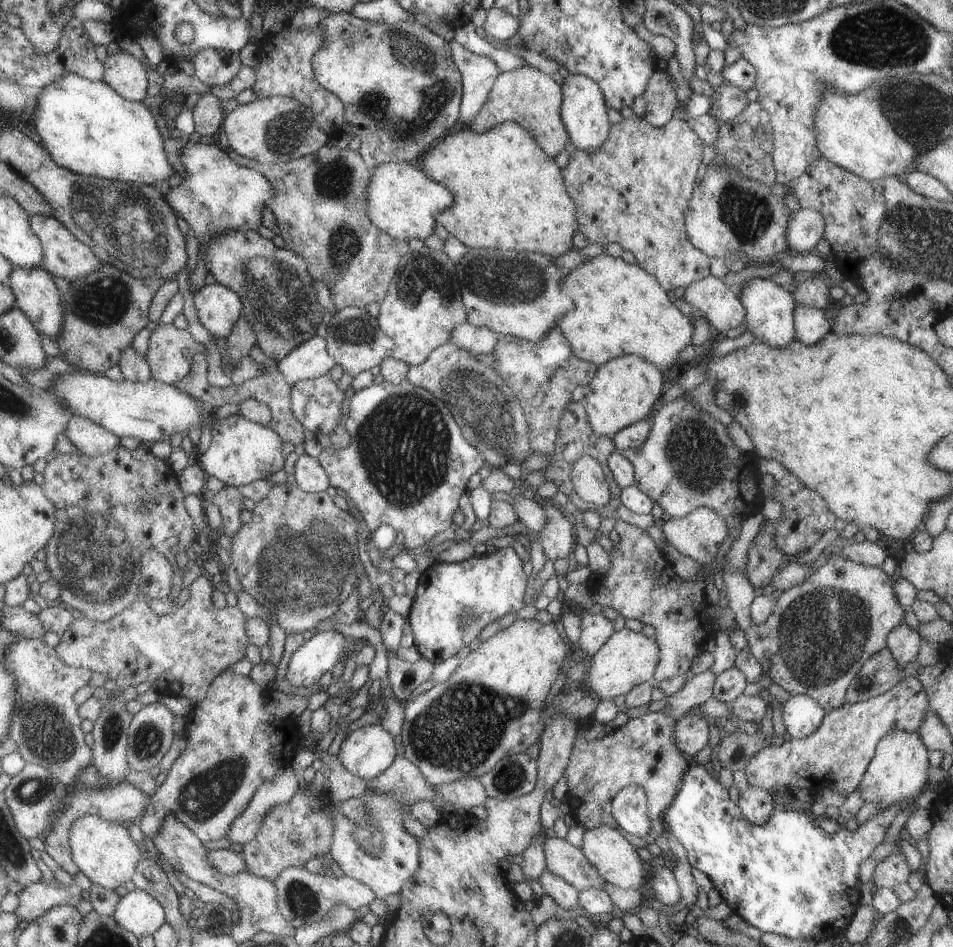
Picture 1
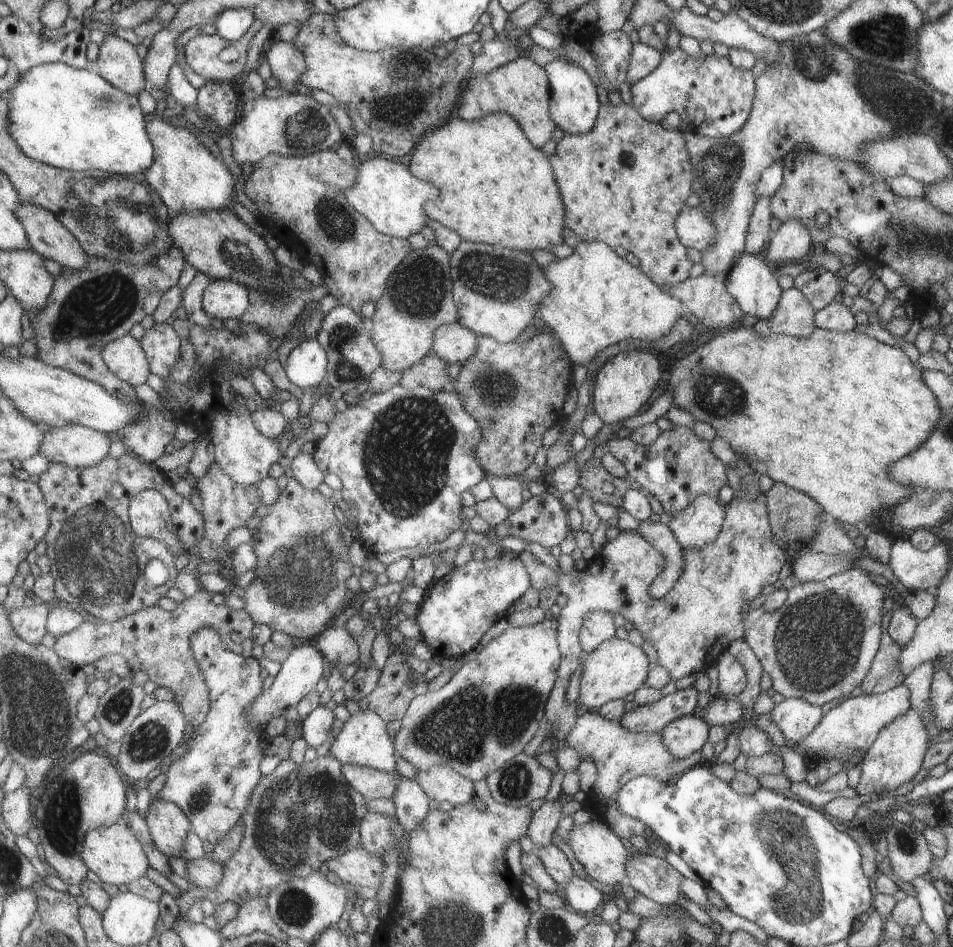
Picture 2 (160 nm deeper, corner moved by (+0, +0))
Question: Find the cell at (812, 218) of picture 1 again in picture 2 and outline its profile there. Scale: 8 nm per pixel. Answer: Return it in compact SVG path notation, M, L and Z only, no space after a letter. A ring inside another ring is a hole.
M797 219L780 223L776 232L768 240L765 256L769 262L786 262L790 264L805 256L813 243L806 226Z

